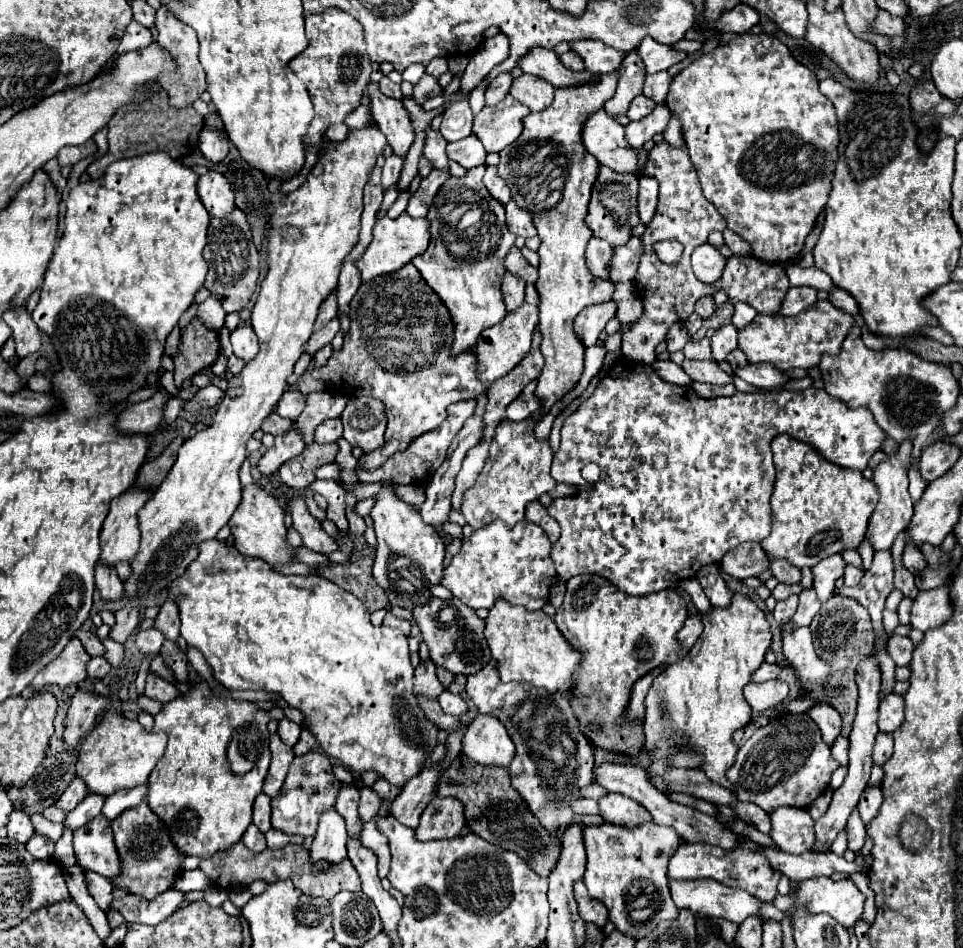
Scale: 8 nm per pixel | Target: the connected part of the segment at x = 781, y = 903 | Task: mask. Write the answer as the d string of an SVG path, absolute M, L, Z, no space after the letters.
M810 878L810 880L800 882L796 894L786 894L786 896L778 894L778 898L774 898L774 906L782 912L806 906L810 914L826 912L834 920L838 920L844 928L852 928L856 924L856 920L862 916L864 900L866 900L864 894L854 886L854 882L850 878L844 878L844 880L838 880L838 882L834 882L832 878Z

